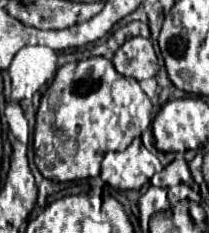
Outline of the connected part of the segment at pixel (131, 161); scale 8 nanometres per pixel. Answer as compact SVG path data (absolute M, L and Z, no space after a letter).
M136 137L124 151L110 151L102 159L100 177L116 189L140 189L154 173L162 171L162 163Z

